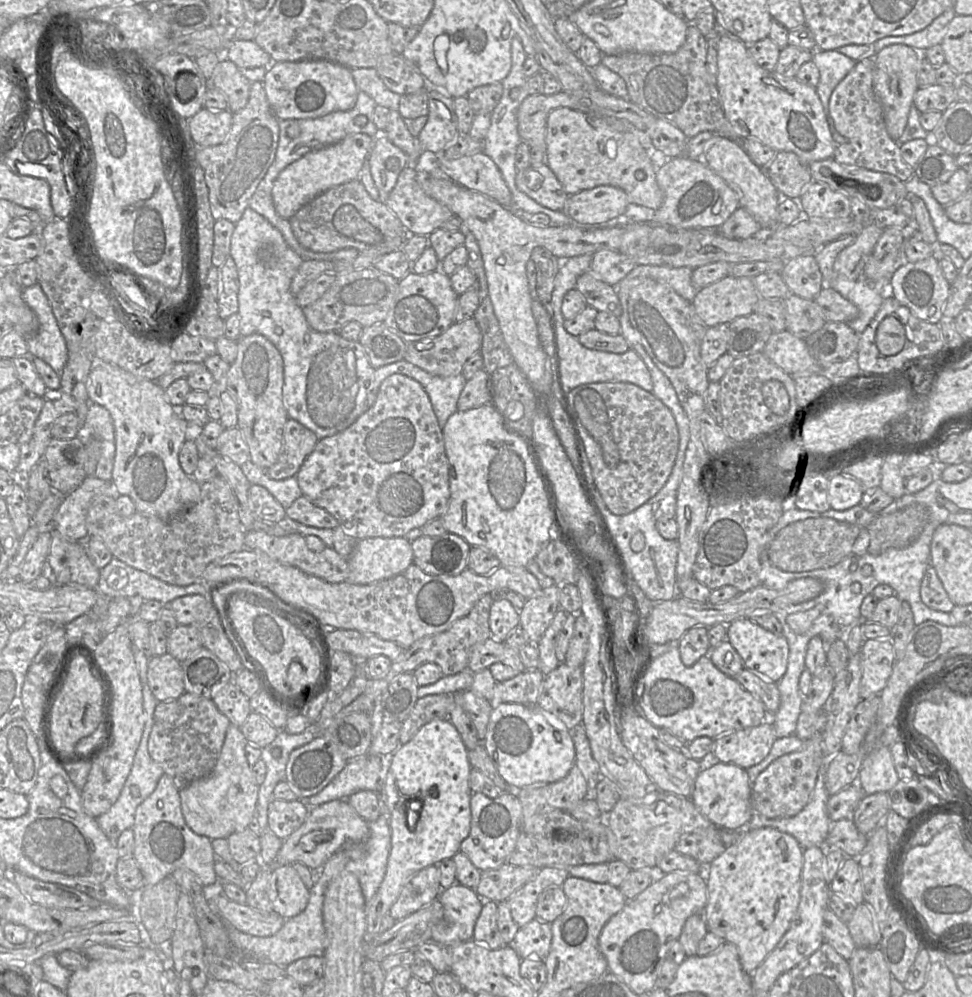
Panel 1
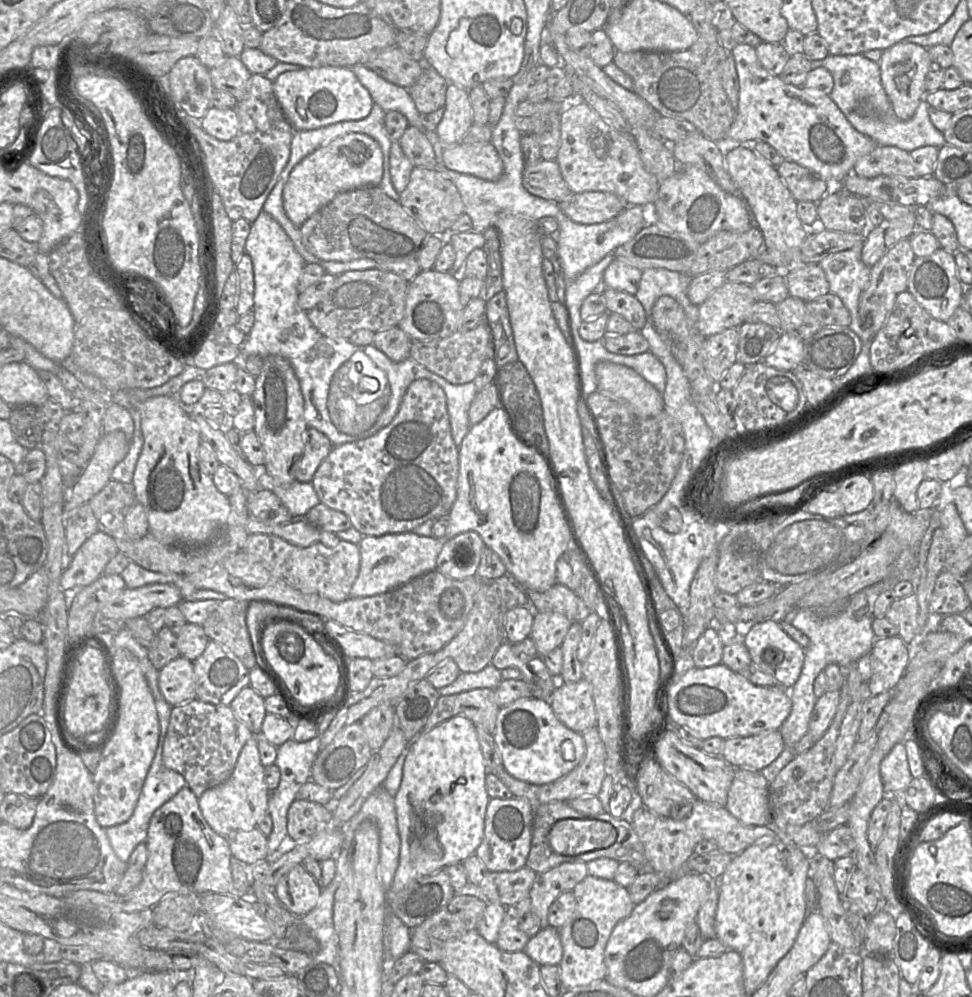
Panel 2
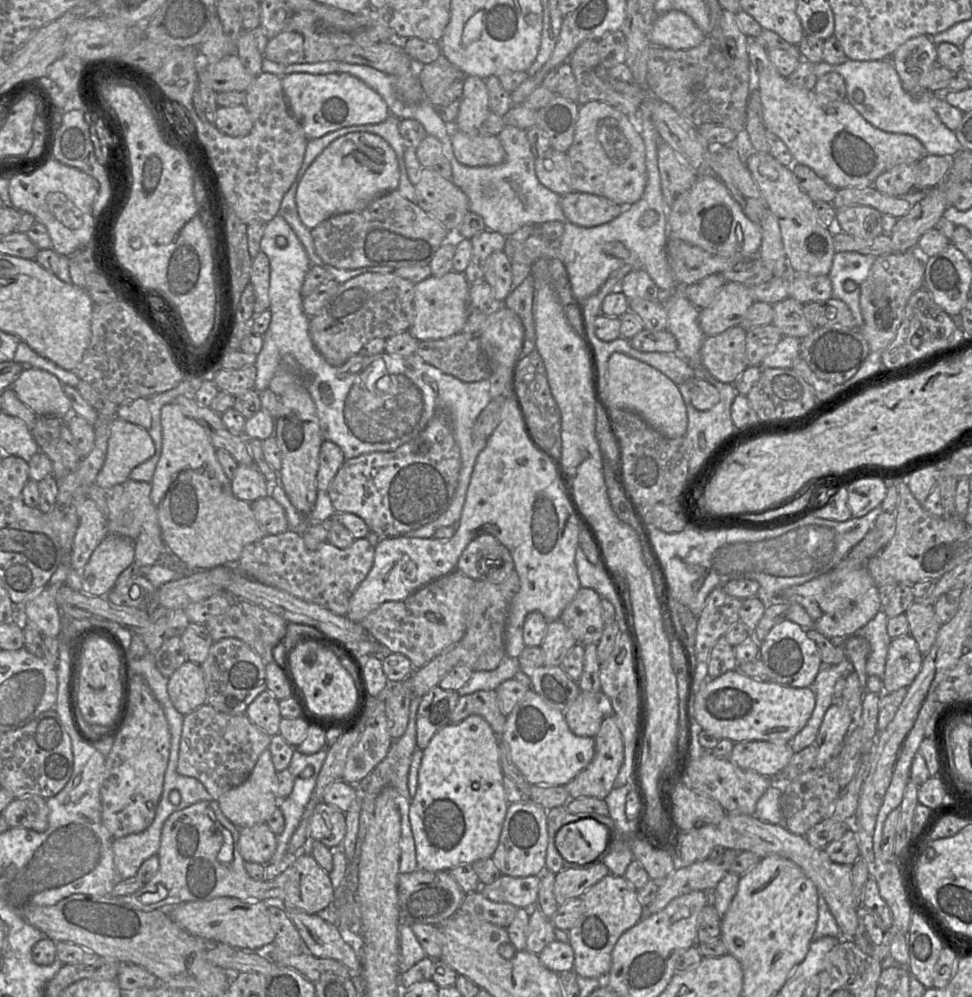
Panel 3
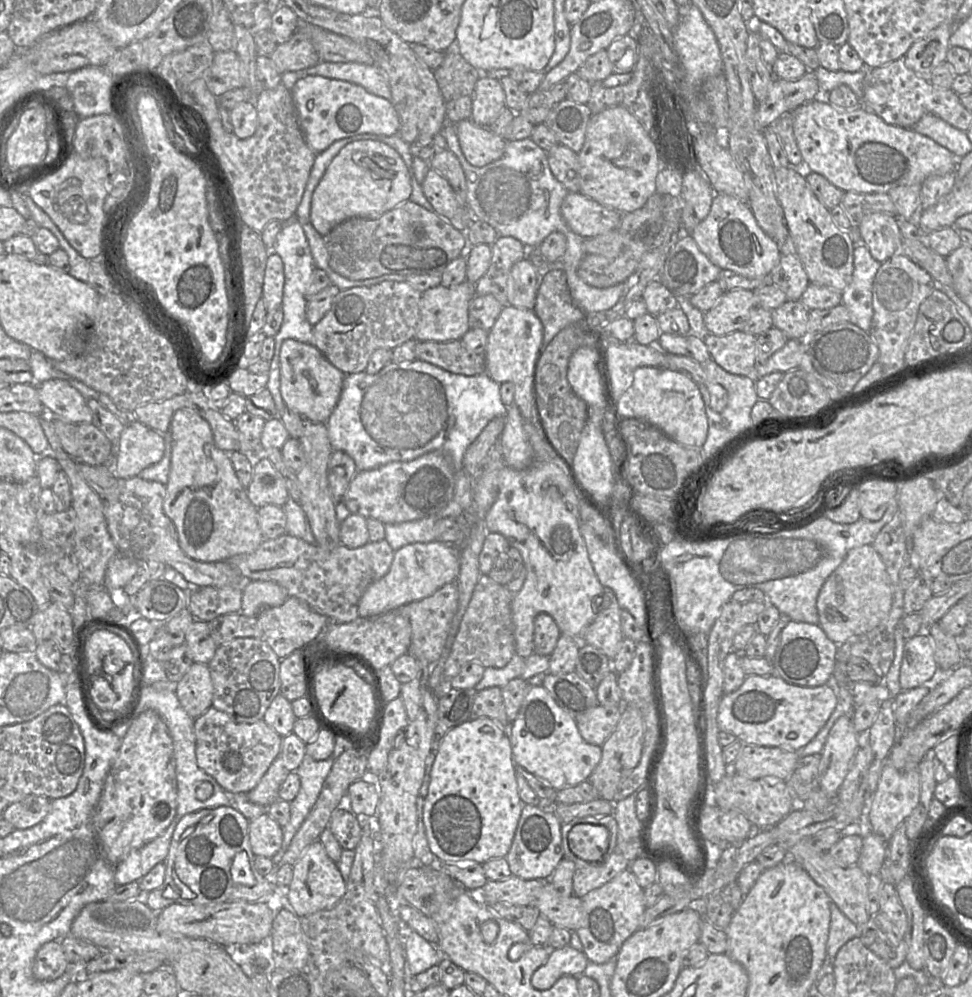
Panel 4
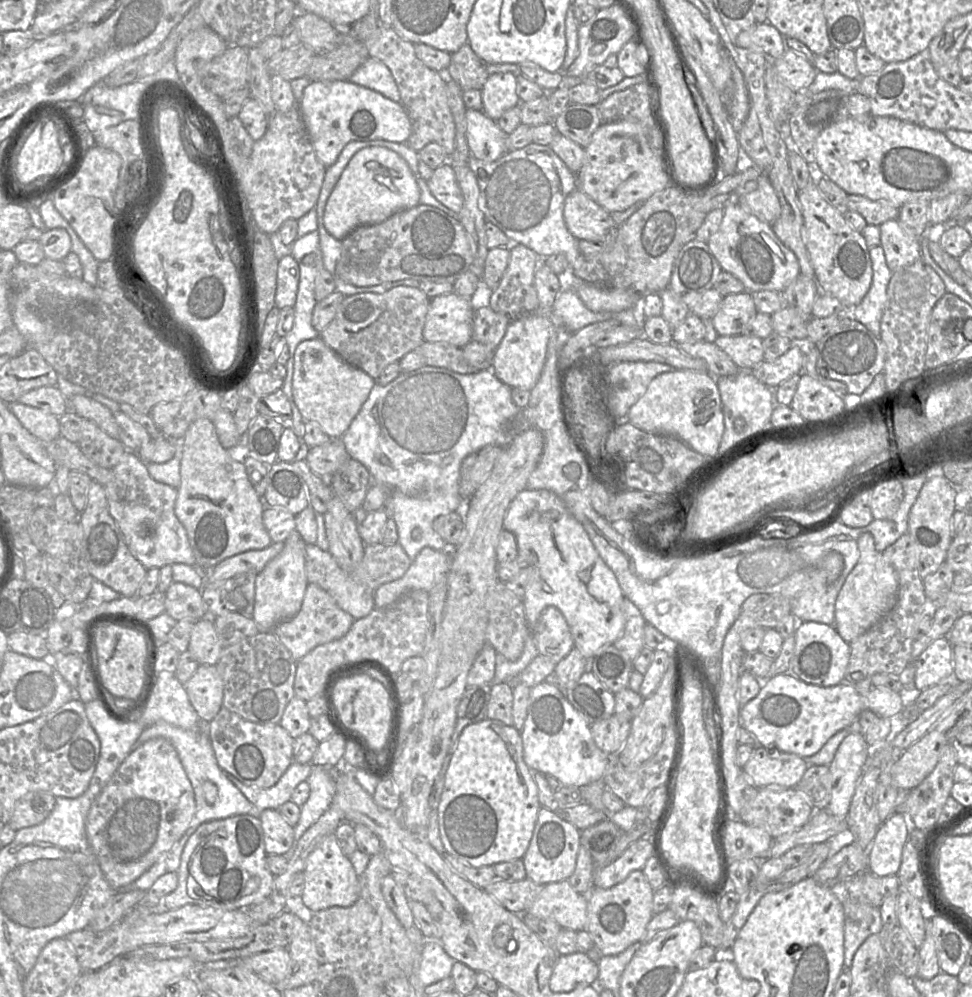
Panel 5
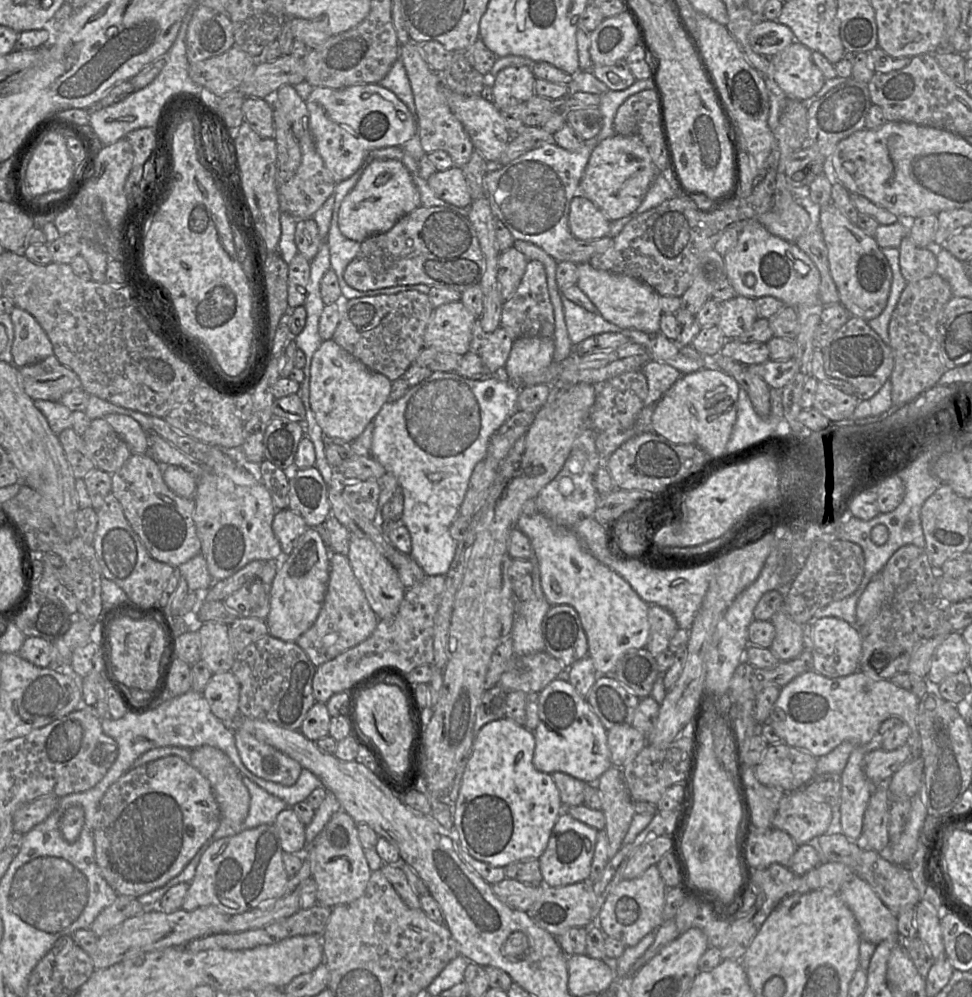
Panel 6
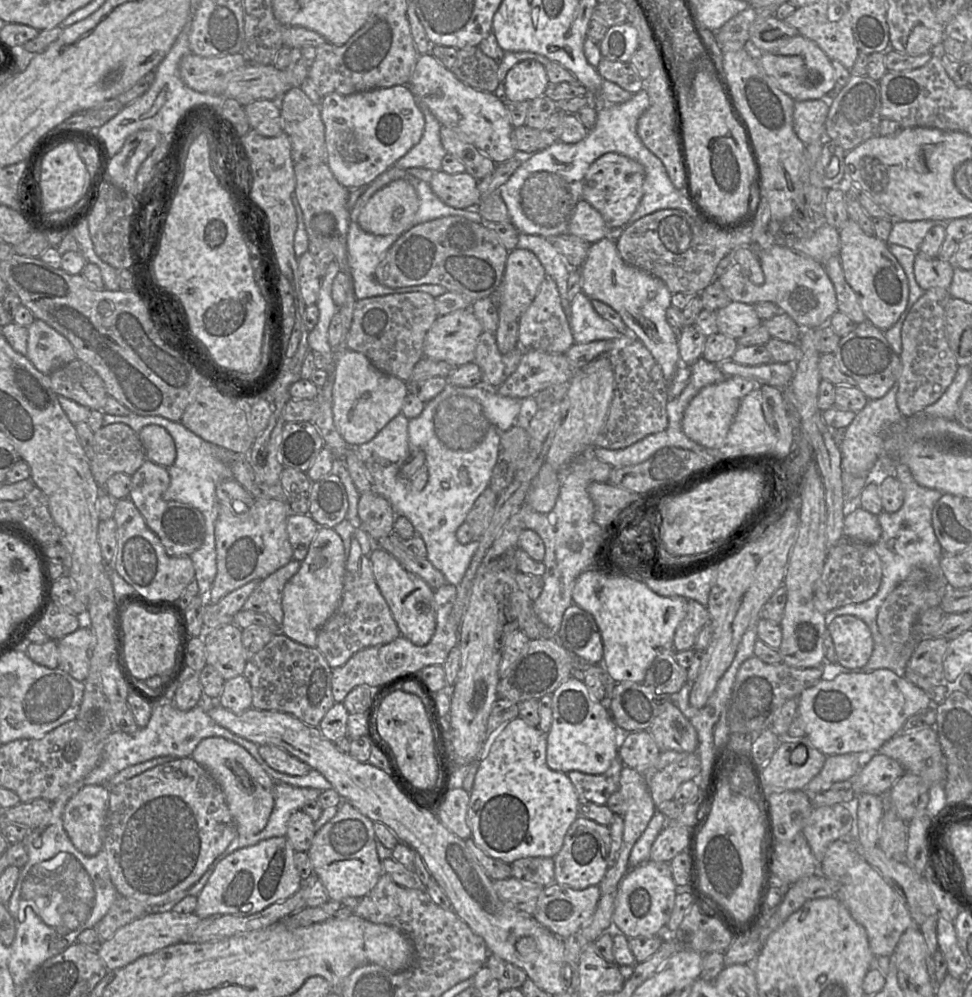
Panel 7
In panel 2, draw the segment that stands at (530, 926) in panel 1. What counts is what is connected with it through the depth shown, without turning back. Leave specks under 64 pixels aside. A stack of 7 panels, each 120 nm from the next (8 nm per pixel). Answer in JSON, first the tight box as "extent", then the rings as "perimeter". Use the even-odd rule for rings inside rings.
{"extent":[524,925,563,965],"perimeter":[[[546,925],[532,936],[524,952],[538,965],[559,965],[563,957],[563,945],[557,929]]]}

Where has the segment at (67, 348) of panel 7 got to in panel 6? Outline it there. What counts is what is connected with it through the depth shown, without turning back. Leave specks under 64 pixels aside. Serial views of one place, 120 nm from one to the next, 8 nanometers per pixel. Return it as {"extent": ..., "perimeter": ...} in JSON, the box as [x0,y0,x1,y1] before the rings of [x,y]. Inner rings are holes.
{"extent":[9,307,53,367],"perimeter":[[[15,307],[9,316],[14,327],[11,354],[15,367],[35,364],[53,355],[51,341],[30,313]]]}

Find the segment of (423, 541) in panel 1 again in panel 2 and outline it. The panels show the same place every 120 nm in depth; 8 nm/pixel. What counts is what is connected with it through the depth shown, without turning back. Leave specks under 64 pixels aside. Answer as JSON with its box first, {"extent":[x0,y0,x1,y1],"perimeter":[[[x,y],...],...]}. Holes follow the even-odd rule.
{"extent":[436,533,485,580],"perimeter":[[[478,533],[459,534],[444,543],[437,558],[436,571],[455,580],[477,576],[484,548],[485,543]]]}

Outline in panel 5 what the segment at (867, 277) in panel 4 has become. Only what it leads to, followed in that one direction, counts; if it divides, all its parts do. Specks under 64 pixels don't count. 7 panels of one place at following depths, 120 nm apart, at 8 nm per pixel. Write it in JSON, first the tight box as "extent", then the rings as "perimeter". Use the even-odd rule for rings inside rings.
{"extent":[846,245,892,337],"perimeter":[[[880,245],[870,247],[869,254],[873,271],[871,287],[858,305],[846,310],[873,335],[879,337],[880,322],[886,303],[886,290],[892,271],[886,263],[884,250]]]}

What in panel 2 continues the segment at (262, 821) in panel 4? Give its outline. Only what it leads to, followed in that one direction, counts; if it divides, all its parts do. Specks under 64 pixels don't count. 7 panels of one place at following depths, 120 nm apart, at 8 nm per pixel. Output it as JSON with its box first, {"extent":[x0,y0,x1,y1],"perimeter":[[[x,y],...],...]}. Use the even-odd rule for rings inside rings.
{"extent":[228,827,268,865],"perimeter":[[[255,827],[252,830],[239,831],[228,839],[233,857],[249,865],[255,865],[267,859],[268,837],[258,828]]]}

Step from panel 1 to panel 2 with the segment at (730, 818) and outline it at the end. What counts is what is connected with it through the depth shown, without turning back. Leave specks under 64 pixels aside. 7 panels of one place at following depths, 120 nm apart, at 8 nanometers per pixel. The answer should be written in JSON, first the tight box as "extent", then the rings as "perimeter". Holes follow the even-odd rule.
{"extent":[724,768,773,826],"perimeter":[[[736,768],[724,806],[747,825],[765,826],[773,823],[769,803],[769,782],[758,771]]]}

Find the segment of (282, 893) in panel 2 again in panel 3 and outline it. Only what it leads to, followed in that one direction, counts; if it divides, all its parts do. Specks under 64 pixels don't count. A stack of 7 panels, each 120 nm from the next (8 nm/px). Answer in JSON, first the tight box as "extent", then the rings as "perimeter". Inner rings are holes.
{"extent":[283,852,334,914],"perimeter":[[[300,852],[292,859],[290,875],[284,886],[283,902],[307,914],[317,914],[333,899],[334,888],[329,873],[323,870],[309,852]]]}

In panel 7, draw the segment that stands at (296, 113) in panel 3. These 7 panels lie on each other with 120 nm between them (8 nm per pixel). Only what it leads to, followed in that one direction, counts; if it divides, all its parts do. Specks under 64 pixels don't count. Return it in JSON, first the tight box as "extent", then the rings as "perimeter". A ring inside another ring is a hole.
{"extent":[321,85,425,189],"perimeter":[[[396,85],[351,95],[331,93],[322,97],[321,117],[325,126],[326,164],[348,189],[374,181],[395,165],[422,138],[425,118],[408,85]]]}

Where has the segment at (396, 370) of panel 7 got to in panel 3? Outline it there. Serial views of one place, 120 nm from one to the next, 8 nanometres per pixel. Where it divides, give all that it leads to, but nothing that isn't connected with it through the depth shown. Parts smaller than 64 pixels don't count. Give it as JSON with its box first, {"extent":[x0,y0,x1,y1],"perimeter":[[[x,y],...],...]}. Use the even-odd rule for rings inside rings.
{"extent":[310,273,415,366],"perimeter":[[[363,273],[342,283],[323,308],[310,317],[310,337],[328,363],[341,366],[359,354],[363,346],[374,338],[388,339],[409,331],[414,320],[415,284],[394,274]]]}

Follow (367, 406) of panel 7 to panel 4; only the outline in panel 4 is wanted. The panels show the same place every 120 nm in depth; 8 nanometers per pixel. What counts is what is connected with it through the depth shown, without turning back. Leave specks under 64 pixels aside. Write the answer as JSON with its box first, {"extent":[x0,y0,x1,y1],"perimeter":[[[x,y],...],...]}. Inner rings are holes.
{"extent":[280,340,346,423],"perimeter":[[[285,340],[280,348],[280,392],[284,402],[306,420],[326,423],[333,412],[346,374],[332,365],[312,344]]]}

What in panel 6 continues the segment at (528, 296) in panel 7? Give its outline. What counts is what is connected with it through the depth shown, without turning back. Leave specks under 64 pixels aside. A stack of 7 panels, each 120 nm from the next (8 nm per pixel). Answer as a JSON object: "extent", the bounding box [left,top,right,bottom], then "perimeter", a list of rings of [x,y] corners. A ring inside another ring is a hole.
{"extent":[497,247,528,300],"perimeter":[[[513,247],[500,253],[497,265],[497,281],[504,300],[509,299],[518,288],[528,261],[523,253]]]}

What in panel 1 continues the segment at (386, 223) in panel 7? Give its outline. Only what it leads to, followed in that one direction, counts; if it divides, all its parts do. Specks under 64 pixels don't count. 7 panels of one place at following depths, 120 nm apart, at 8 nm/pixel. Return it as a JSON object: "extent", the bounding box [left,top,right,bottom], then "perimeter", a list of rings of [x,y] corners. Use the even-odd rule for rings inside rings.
{"extent":[272,133,374,219],"perimeter":[[[366,133],[348,135],[328,147],[312,151],[284,168],[274,181],[272,200],[276,212],[290,219],[303,205],[327,189],[359,179],[360,172],[374,144]]]}

